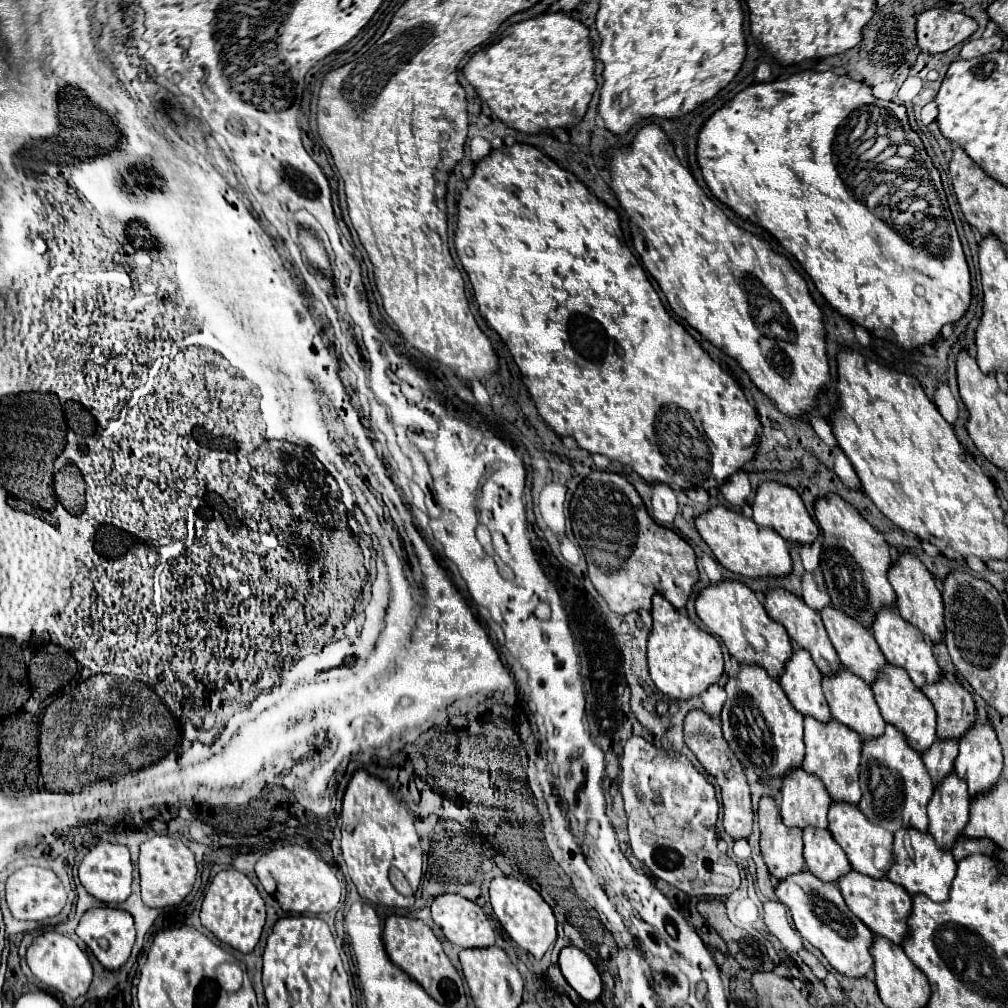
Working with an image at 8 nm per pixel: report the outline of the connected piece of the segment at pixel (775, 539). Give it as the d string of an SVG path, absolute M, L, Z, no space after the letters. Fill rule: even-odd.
M713 507L695 519L697 531L711 547L715 559L735 575L743 577L785 577L791 573L791 555L787 543L771 529L759 529L755 521L727 507Z

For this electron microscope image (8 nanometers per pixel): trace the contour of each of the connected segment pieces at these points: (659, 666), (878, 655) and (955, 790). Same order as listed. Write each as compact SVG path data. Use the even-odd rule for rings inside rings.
M663 595L653 597L653 631L647 643L649 675L655 687L671 699L691 699L717 683L723 675L723 655L717 639L681 615Z
M831 605L821 611L821 617L823 617L825 629L827 629L827 633L829 633L829 639L831 639L833 647L835 647L839 659L841 659L841 665L843 665L847 671L851 671L853 675L861 677L867 685L871 685L873 681L877 681L877 677L879 677L879 673L883 671L883 667L885 667L887 661L885 661L881 649L879 649L879 645L875 643L871 631L867 631L865 627L861 627L855 619L851 621L851 617L847 617L845 613L839 613L839 611L833 609Z
M951 773L947 779L943 779L941 785L935 787L935 793L929 801L929 833L933 835L935 843L939 843L939 849L943 851L951 851L957 837L961 837L967 819L969 819L969 793L967 793L967 785L965 781L959 781L959 777L955 777L955 773Z

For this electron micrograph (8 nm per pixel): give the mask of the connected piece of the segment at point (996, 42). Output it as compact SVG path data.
M993 35L989 39L971 39L963 45L959 57L961 59L975 59L979 55L987 55L991 51L999 51L1001 49L1001 37L999 35Z

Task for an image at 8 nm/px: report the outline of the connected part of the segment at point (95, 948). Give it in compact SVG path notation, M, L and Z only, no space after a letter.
M99 907L99 909L89 909L75 933L81 937L81 941L85 941L85 945L93 951L93 955L99 959L99 963L105 967L105 969L119 969L121 965L127 963L129 955L131 955L131 949L133 949L133 943L135 943L135 923L133 923L133 917L123 911L123 909L111 909L111 907Z

